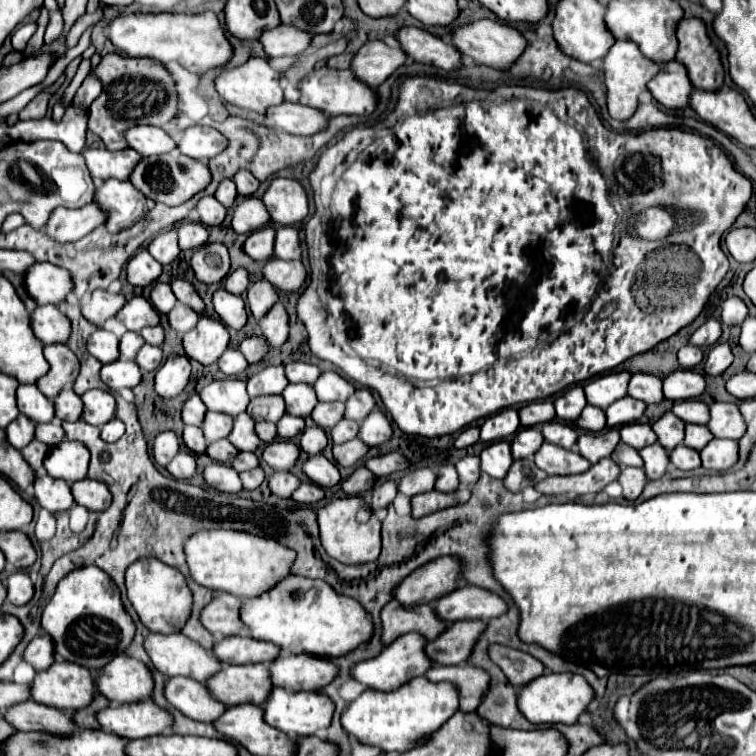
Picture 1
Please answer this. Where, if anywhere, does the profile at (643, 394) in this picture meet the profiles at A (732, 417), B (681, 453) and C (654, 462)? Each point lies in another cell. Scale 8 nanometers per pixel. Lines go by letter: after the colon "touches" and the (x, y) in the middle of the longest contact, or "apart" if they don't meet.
A: apart
B: apart
C: apart

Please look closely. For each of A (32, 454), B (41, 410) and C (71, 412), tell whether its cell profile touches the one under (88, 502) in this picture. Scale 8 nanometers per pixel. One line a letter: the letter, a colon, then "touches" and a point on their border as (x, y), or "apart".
A: apart
B: apart
C: apart

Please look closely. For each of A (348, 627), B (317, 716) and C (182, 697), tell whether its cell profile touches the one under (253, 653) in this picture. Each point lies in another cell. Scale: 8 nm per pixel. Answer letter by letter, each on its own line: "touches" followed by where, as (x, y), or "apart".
A: touches (265, 640)
B: apart
C: apart

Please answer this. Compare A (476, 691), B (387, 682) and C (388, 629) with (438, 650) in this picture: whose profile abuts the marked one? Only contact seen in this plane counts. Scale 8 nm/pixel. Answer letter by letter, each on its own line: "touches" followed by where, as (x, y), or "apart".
A: touches (449, 664)
B: touches (427, 655)
C: touches (438, 635)

